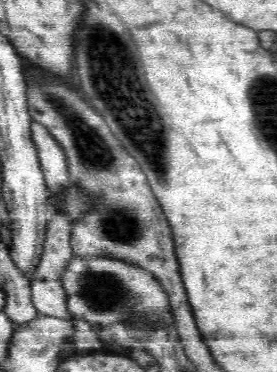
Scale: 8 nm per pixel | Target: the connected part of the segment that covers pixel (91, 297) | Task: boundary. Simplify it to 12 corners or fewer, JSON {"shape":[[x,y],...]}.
{"shape":[[78,257],[61,272],[66,310],[99,328],[169,314],[154,275]]}

